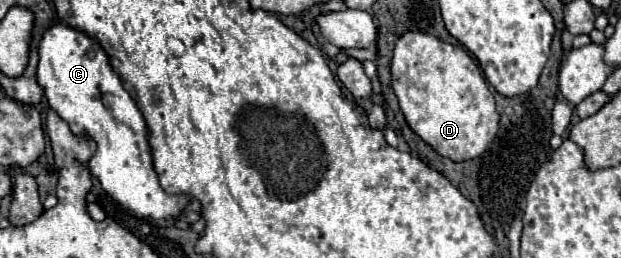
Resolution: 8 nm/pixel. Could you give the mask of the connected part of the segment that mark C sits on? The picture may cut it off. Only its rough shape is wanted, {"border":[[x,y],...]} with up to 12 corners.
{"border":[[64,22],[36,80],[92,176],[130,214],[170,226],[190,198],[152,168],[144,116],[100,42]]}

